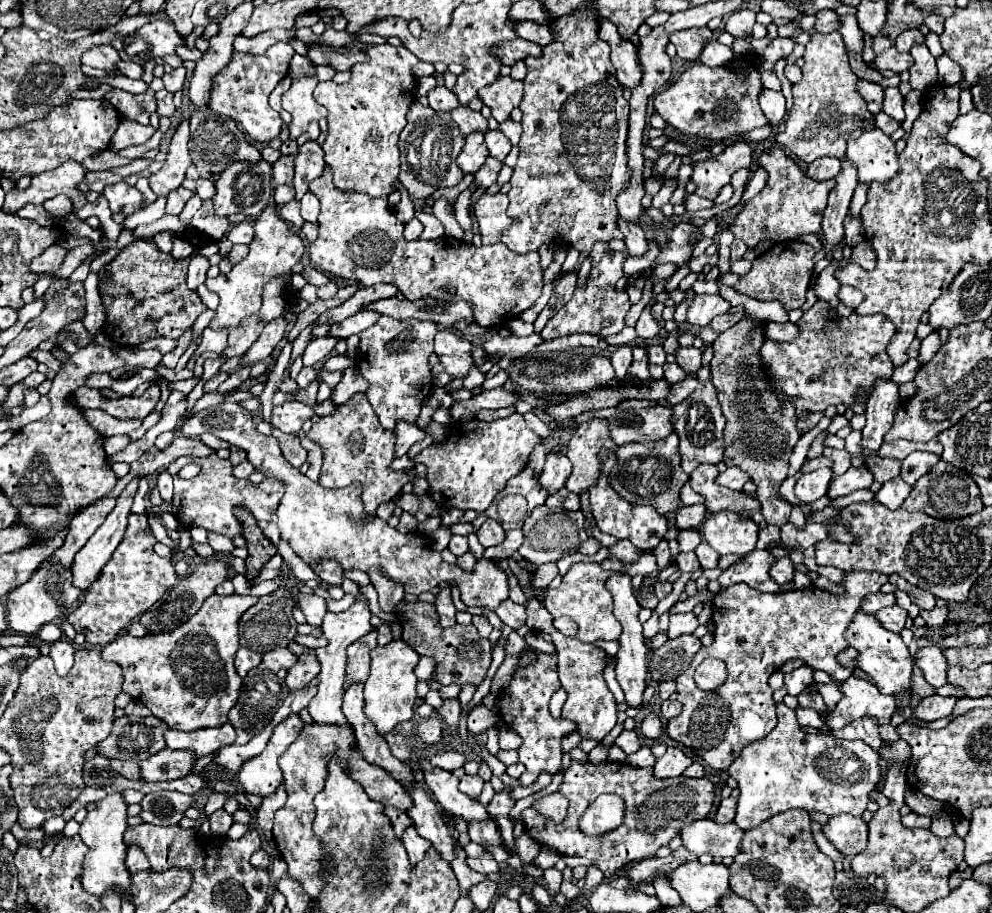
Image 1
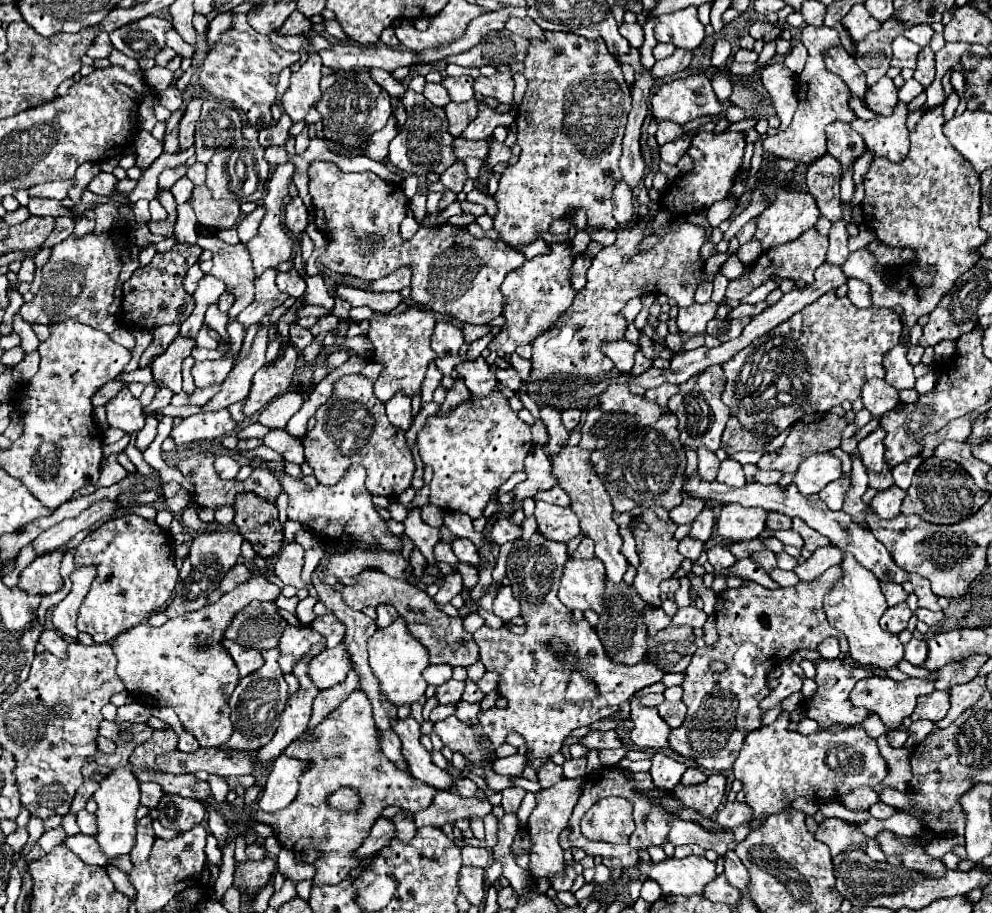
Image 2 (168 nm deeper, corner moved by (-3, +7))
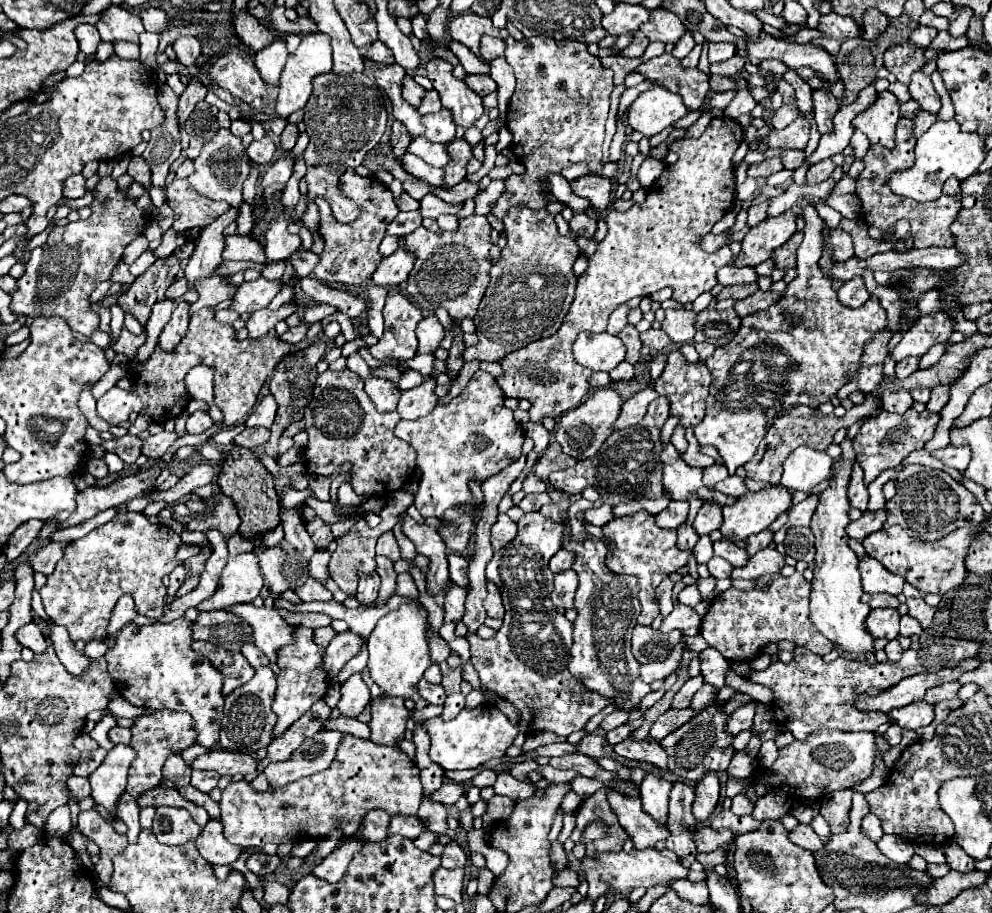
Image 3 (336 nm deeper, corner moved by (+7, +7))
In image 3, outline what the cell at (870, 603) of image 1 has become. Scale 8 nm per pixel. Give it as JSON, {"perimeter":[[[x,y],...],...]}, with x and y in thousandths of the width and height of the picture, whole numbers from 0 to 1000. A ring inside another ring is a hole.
{"perimeter":[[[871,651],[869,655],[879,666],[905,666],[905,655],[899,651]]]}

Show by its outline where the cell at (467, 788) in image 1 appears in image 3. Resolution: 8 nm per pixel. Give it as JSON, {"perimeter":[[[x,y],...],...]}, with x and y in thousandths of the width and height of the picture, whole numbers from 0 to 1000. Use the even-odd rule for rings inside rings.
{"perimeter":[[[450,854],[450,857],[446,859],[446,863],[435,870],[435,874],[438,874],[440,878],[446,878],[448,883],[456,883],[466,870],[468,870],[468,861],[466,861],[466,859]]]}

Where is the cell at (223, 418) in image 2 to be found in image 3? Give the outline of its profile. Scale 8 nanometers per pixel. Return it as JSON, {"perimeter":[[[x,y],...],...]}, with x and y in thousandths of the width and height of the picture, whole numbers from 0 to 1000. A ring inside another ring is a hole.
{"perimeter":[[[159,473],[159,475],[153,475],[145,482],[145,488],[143,488],[143,497],[147,497],[149,502],[163,502],[169,493],[169,488],[173,488],[175,484],[179,482],[177,473]]]}

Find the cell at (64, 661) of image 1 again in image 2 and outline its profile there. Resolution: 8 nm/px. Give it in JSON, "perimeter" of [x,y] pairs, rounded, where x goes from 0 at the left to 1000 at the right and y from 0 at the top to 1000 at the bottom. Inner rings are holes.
{"perimeter":[[[46,688],[46,690],[42,692],[42,697],[40,697],[40,703],[42,703],[42,708],[44,708],[50,716],[54,716],[54,719],[58,719],[58,721],[67,721],[69,703],[67,703],[56,690]]]}

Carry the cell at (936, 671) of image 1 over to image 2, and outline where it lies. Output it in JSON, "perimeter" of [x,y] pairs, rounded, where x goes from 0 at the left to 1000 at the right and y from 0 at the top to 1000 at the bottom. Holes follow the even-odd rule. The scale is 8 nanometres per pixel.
{"perimeter":[[[919,699],[915,705],[911,705],[911,723],[915,723],[921,729],[927,729],[929,723],[933,721],[933,716],[935,716],[935,710],[933,710],[931,701]]]}

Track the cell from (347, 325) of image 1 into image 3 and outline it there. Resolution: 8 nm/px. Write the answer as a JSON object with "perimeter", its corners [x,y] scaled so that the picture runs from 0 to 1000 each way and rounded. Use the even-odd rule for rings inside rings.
{"perimeter":[[[304,353],[304,355],[302,355],[302,357],[298,357],[298,359],[290,359],[290,361],[284,366],[284,372],[288,372],[288,375],[294,375],[294,377],[302,375],[302,372],[308,368],[308,364],[310,364],[310,357],[313,357],[313,355]]]}

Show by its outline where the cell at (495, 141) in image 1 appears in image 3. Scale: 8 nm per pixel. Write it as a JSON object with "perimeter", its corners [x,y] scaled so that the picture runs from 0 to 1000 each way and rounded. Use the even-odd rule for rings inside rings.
{"perimeter":[[[427,151],[415,153],[415,158],[411,160],[411,166],[423,171],[427,177],[431,177],[433,182],[442,182],[442,184],[448,184],[456,175],[452,169],[452,158],[438,158]]]}

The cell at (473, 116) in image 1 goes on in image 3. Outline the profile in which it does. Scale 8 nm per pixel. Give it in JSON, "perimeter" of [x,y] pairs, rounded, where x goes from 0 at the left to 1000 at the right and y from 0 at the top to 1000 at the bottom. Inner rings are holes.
{"perimeter":[[[446,118],[444,123],[440,125],[429,125],[425,129],[425,136],[427,136],[427,149],[433,153],[433,156],[456,156],[458,153],[458,145],[460,145],[460,138],[456,136],[456,123],[452,118]]]}

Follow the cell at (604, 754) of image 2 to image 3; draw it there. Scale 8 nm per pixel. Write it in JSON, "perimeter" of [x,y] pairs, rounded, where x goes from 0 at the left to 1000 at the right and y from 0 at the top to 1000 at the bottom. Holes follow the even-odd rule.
{"perimeter":[[[484,843],[484,846],[476,852],[476,859],[482,861],[482,863],[496,861],[498,857],[500,857],[500,846],[498,846],[498,843]]]}

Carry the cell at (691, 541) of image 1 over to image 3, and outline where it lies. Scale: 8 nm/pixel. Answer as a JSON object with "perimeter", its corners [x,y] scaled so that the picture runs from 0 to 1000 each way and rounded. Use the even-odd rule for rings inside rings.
{"perimeter":[[[710,550],[710,554],[704,559],[698,576],[704,587],[710,587],[710,585],[716,585],[718,581],[724,581],[726,574],[728,574],[728,556],[722,552]]]}

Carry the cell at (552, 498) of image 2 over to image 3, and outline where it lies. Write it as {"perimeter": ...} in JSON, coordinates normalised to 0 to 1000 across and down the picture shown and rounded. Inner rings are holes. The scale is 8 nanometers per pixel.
{"perimeter":[[[546,539],[546,541],[530,541],[530,545],[522,552],[528,561],[536,561],[536,559],[542,559],[544,554],[548,554],[548,552],[552,552],[554,550],[554,543],[550,541],[550,539]]]}

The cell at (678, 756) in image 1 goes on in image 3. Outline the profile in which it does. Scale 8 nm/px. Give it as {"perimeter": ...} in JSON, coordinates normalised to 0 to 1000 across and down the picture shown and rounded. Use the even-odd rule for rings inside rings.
{"perimeter":[[[653,846],[645,859],[645,874],[649,881],[649,887],[659,896],[671,903],[673,898],[673,870],[675,870],[677,857],[665,852],[661,846]]]}

